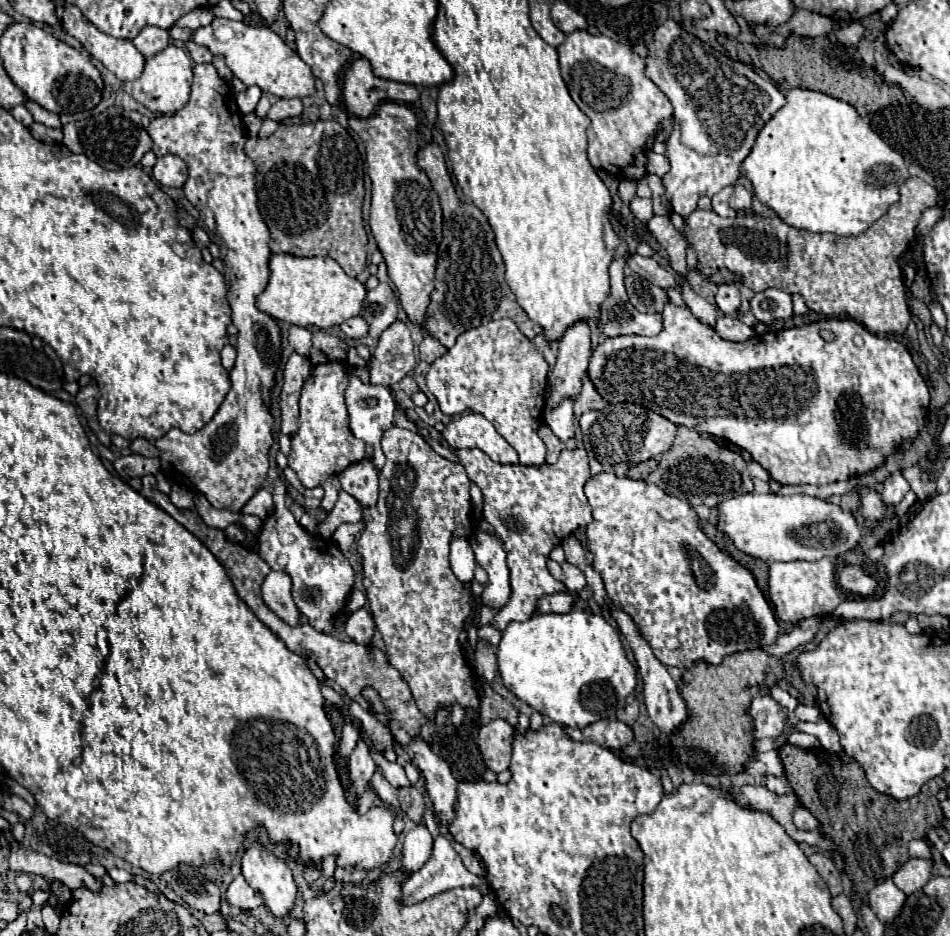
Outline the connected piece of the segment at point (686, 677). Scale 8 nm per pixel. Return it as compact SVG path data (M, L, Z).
M825 625L821 626L810 642L799 646L782 658L768 656L762 648L756 648L734 652L726 656L720 666L698 662L692 668L684 670L678 682L678 692L688 708L688 718L672 736L682 738L686 744L712 754L716 764L722 764L728 770L740 772L754 752L754 746L752 746L754 740L748 734L752 722L744 714L744 708L746 708L744 702L748 700L748 688L764 682L768 666L789 666L791 673L791 667L795 665L798 656L802 652L814 650L828 632L829 629Z

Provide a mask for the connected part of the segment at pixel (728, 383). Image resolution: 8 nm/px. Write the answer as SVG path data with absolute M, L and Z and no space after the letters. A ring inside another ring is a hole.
M670 300L664 304L662 320L664 320L662 332L656 334L656 336L652 336L652 338L646 338L646 336L616 336L616 338L606 338L604 342L600 342L594 348L592 358L590 358L590 366L588 366L588 378L594 384L596 392L608 404L622 404L622 402L638 404L638 406L650 408L652 412L658 412L660 416L664 416L666 420L670 420L674 424L682 424L686 428L694 428L700 434L710 434L710 436L716 436L716 438L724 438L724 440L732 442L734 446L738 446L740 450L746 450L752 456L752 460L756 460L764 470L768 470L768 474L776 482L780 482L780 484L814 484L814 486L826 486L826 484L832 484L832 482L838 482L838 480L848 480L854 474L870 472L870 470L878 468L880 464L884 464L884 458L892 452L892 448L896 448L904 440L916 438L918 432L920 432L920 428L922 428L922 424L924 424L924 414L928 410L930 396L928 396L926 382L922 380L916 364L912 362L910 352L900 342L890 340L890 338L876 336L876 334L868 332L862 324L858 324L854 320L838 320L838 318L828 320L828 322L826 320L820 320L820 322L814 322L814 324L804 324L804 326L794 326L794 328L786 328L786 330L778 330L778 332L768 332L764 336L758 336L756 334L756 336L752 336L746 342L728 342L728 340L720 338L714 328L704 326L688 308L676 306ZM822 330L834 332L836 338L832 342L826 342L820 336ZM842 394L860 394L862 404L864 404L866 436L864 436L864 442L860 446L854 446L854 448L852 446L844 446L840 442L838 434L836 434L836 416L834 416L834 410L836 410L836 400ZM876 408L882 412L882 418L880 420L874 416ZM822 454L828 456L828 466L820 466L820 456Z

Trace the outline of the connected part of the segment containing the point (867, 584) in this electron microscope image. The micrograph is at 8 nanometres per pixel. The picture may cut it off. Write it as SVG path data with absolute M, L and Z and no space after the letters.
M846 566L840 572L840 586L852 594L860 594L860 596L868 596L876 590L876 580L860 566Z

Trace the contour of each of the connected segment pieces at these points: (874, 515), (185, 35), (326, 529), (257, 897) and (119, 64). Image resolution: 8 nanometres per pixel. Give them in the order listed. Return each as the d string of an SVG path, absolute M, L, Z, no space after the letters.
M876 490L864 492L860 496L860 512L864 520L878 520L886 514L886 506L880 500L880 494Z
M174 24L174 26L170 28L170 36L172 36L174 40L178 40L178 42L188 42L188 40L192 40L194 32L192 32L190 28L182 28L182 26Z
M340 492L334 510L328 514L328 518L326 518L322 524L318 524L318 526L312 530L312 534L328 540L340 524L344 524L344 522L360 522L360 518L362 518L362 508L360 508L360 504L358 504L350 494Z
M238 874L228 892L226 892L226 900L232 906L238 906L242 910L256 910L258 906L262 906L262 894L254 892L254 888L250 888L250 884L246 884L246 878L242 874Z
M66 4L64 16L62 16L62 28L64 28L64 32L68 32L68 34L74 36L76 40L80 40L80 44L90 52L90 56L96 58L96 60L100 60L110 72L114 72L118 80L136 80L136 78L142 74L144 56L136 50L136 46L132 44L132 40L128 40L128 38L114 38L114 36L110 36L110 34L100 32L100 30L82 14L82 10L80 10L78 6Z

